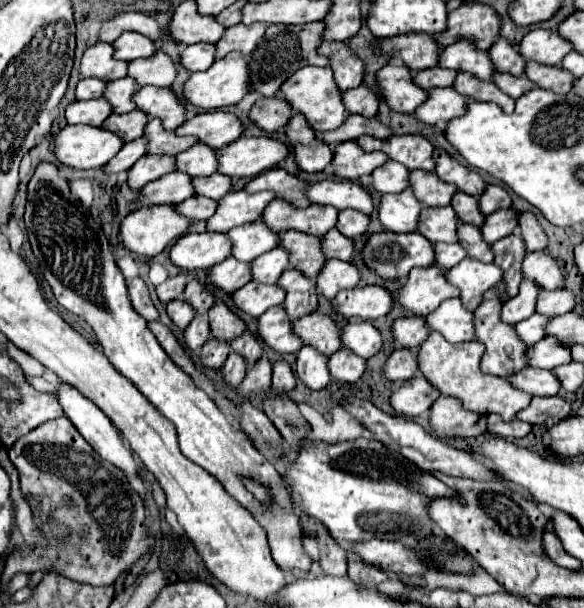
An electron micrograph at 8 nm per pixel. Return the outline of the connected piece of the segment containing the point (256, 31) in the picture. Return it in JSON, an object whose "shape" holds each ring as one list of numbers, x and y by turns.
{"shape":[[236,24,232,28,226,28,224,36,216,44,216,60,224,58,230,52,240,52,242,56,250,56,256,44,260,42,260,36,264,36,266,26,264,24]]}

